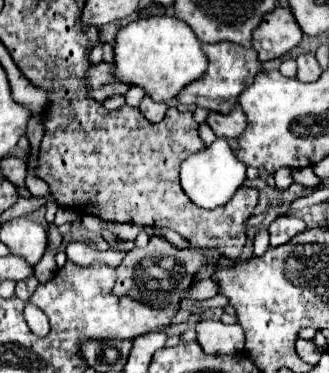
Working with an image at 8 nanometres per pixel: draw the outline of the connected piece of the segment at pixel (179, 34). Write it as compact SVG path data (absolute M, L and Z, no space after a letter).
M151 16L139 18L121 28L115 40L115 68L117 78L127 84L139 84L145 92L157 100L173 100L187 84L199 80L209 66L207 56L201 50L201 42L193 36L191 28L175 16Z

